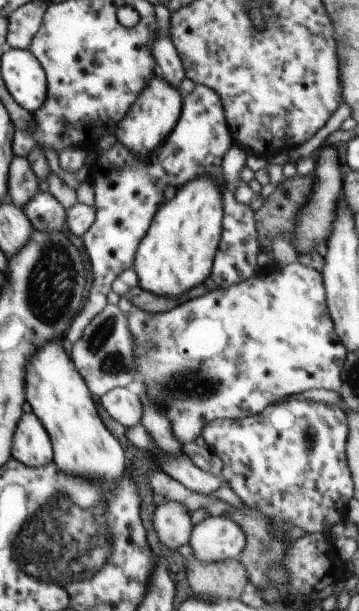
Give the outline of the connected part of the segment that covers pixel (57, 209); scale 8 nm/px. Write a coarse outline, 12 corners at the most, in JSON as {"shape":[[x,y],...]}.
{"shape":[[50,192],[22,211],[35,230],[60,232],[67,211]]}

